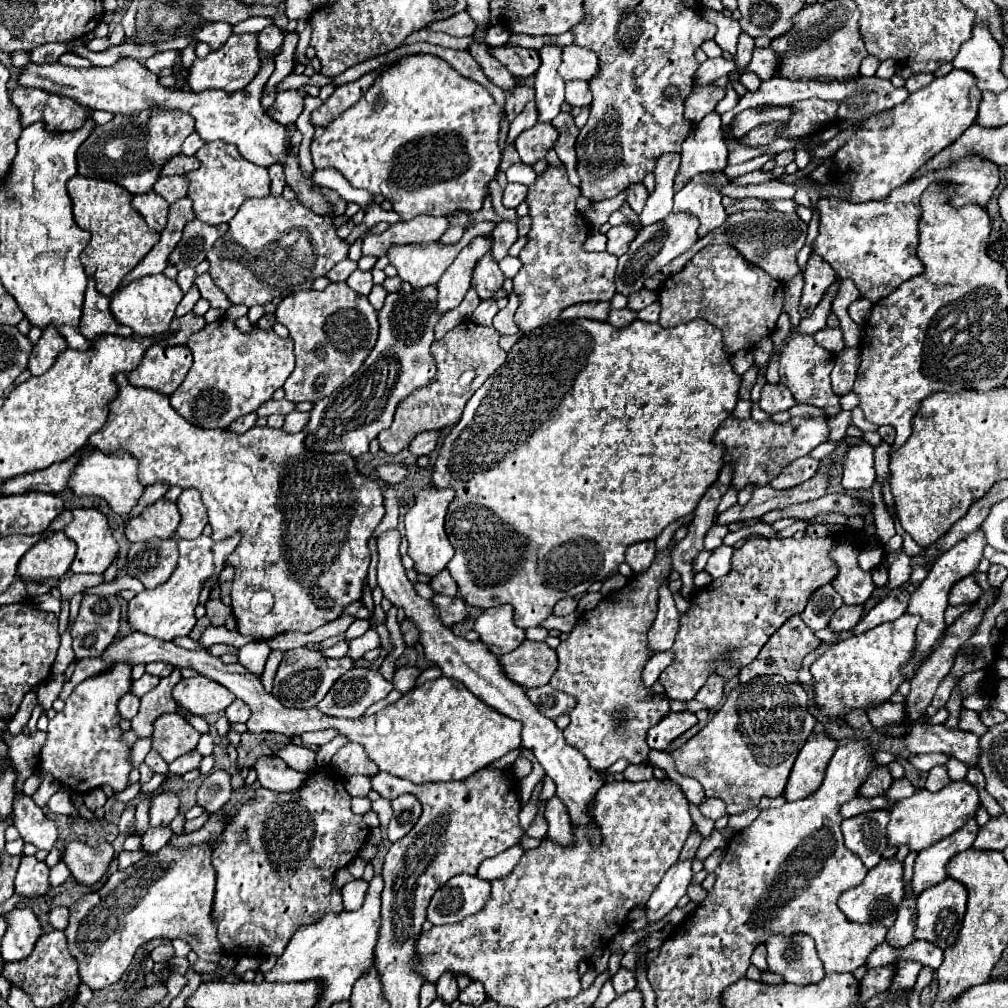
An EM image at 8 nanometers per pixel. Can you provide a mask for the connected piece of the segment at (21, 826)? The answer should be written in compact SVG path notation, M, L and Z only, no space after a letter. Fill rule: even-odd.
M29 796L15 798L13 812L15 812L15 822L13 824L19 830L21 838L25 842L31 842L39 850L49 852L53 848L53 844L57 842L55 822L49 820Z

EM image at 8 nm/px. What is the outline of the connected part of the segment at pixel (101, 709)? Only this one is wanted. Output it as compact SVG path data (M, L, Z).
M115 666L113 670L87 678L77 690L65 700L65 708L49 720L47 742L41 748L39 770L51 774L57 782L71 788L77 794L85 794L91 788L111 786L113 792L123 792L129 786L131 746L121 740L123 730L119 728L121 716L117 702L131 690L131 668Z

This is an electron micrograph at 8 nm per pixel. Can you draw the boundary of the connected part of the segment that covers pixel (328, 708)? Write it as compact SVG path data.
M353 668L333 684L317 708L329 716L359 718L371 704L383 700L391 690L393 686L383 680L379 670Z

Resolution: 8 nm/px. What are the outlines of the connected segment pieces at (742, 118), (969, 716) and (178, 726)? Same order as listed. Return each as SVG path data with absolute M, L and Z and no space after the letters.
M769 106L767 110L745 110L741 112L739 116L735 116L731 128L733 128L733 134L737 138L741 138L743 134L747 134L751 128L755 126L761 126L765 122L773 122L773 120L781 120L781 122L787 122L791 118L791 108L775 108L775 106Z
M961 708L958 727L963 731L973 732L979 737L988 730L988 727L980 721L979 715L976 712L964 708Z
M165 714L155 722L153 730L153 750L161 754L161 758L171 764L179 756L195 750L201 734L185 722L179 714Z

